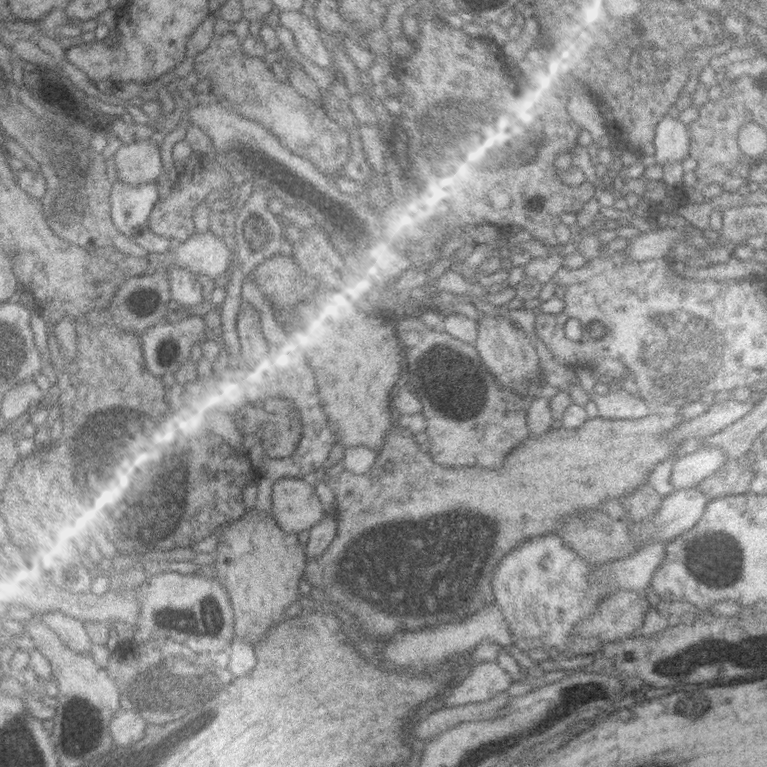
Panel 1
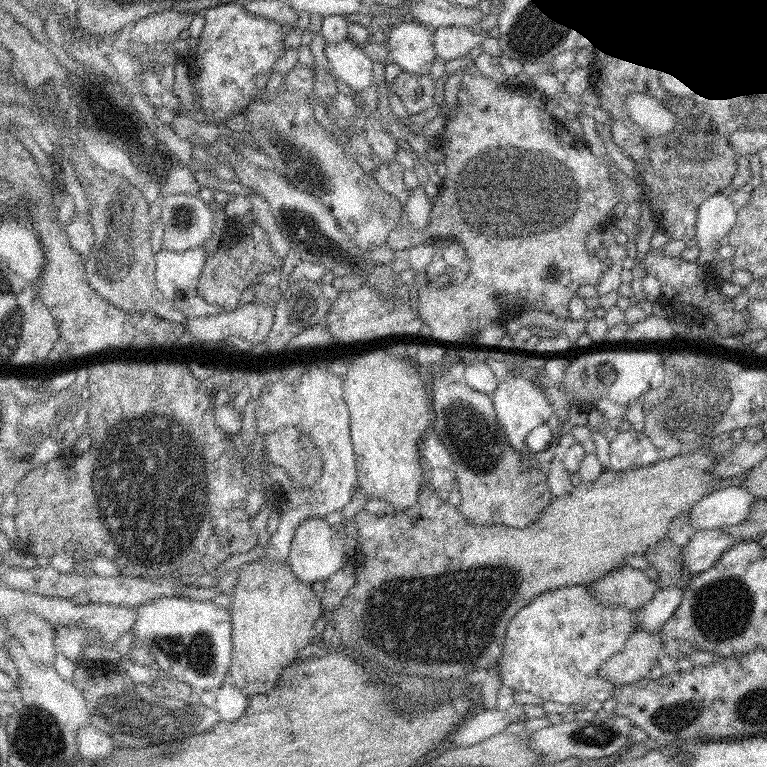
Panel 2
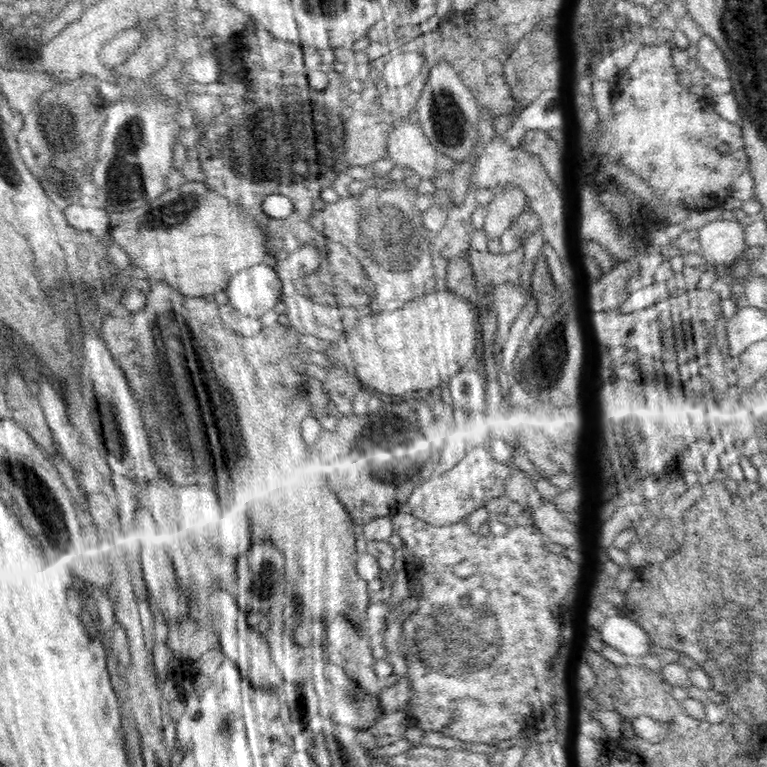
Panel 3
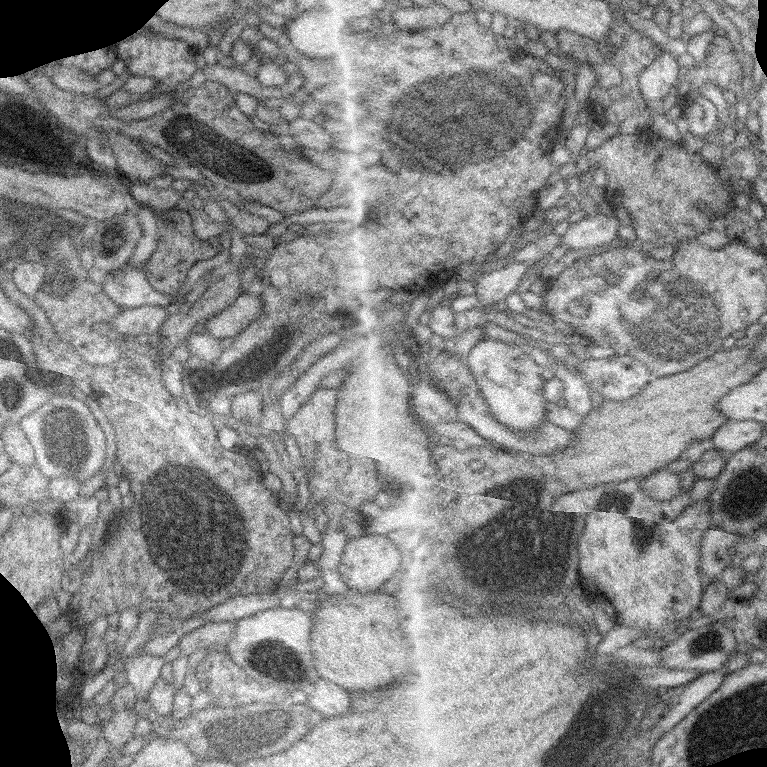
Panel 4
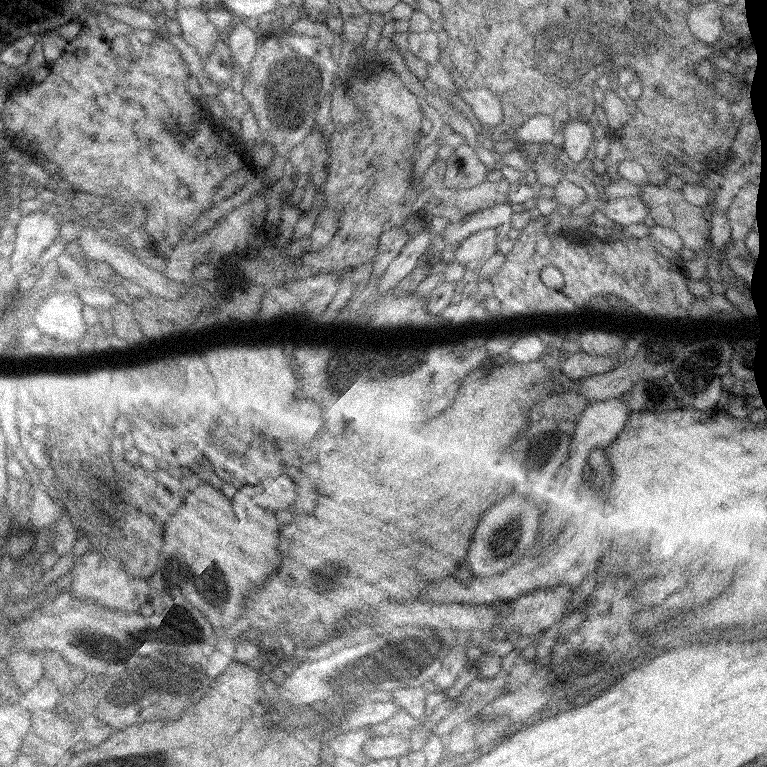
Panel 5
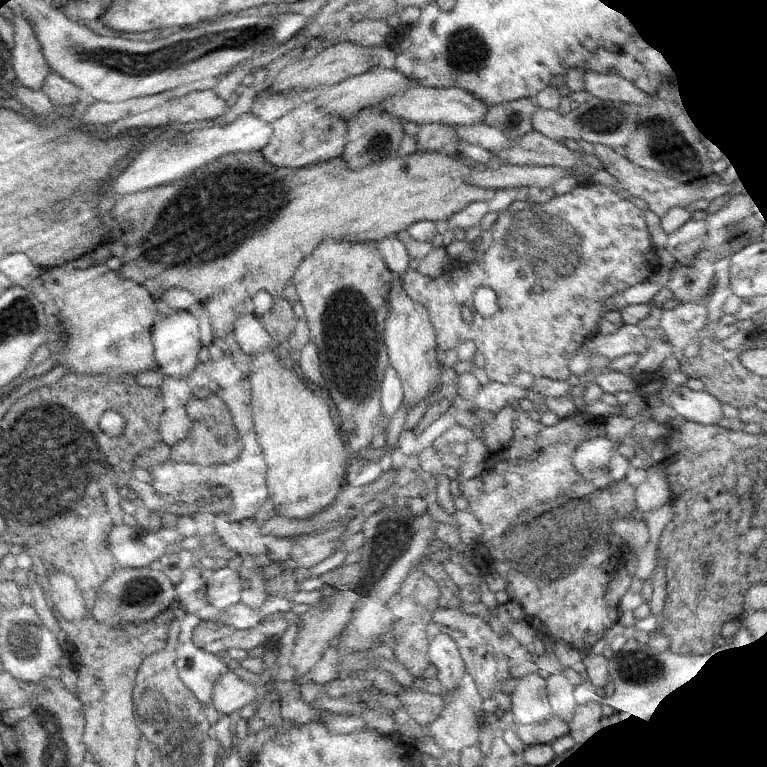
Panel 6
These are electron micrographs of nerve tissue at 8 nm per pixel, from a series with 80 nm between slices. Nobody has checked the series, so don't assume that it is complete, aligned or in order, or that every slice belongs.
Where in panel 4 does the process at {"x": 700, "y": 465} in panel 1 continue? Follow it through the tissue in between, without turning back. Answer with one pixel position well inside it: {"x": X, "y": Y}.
{"x": 750, "y": 401}

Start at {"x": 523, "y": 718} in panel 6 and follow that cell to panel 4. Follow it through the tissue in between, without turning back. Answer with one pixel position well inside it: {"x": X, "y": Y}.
{"x": 319, "y": 32}

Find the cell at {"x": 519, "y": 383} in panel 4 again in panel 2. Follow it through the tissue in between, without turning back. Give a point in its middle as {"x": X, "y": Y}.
{"x": 519, "y": 403}

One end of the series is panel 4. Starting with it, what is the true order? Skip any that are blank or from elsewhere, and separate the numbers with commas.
4, 2, 1, 6, 3, 5

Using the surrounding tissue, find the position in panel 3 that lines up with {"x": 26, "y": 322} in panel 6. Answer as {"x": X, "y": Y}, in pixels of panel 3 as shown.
{"x": 134, "y": 194}

